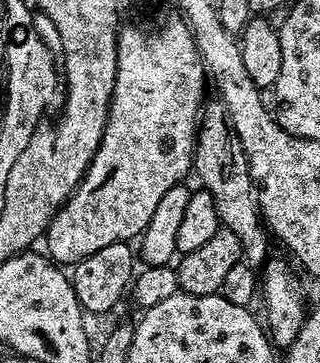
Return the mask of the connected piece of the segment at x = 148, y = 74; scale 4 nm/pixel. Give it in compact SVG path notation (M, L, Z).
M181 17L178 18L168 19L151 34L145 34L138 26L123 25L119 29L118 52L114 60L114 91L110 93L102 139L98 141L95 156L82 182L70 198L53 212L44 233L45 253L55 263L77 264L92 256L92 252L100 252L100 248L107 244L137 239L152 212L156 212L160 196L164 196L172 185L170 174L181 172L182 166L178 161L182 154L193 155L206 86L208 90L208 75L194 31Z

